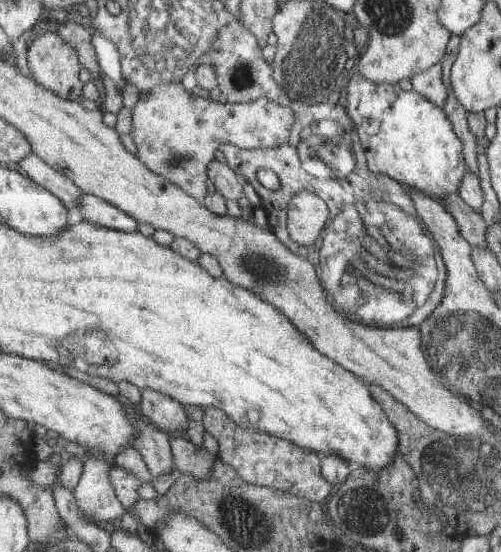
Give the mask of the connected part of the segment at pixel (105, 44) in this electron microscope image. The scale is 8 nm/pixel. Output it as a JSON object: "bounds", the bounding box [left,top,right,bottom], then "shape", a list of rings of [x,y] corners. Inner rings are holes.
{"bounds":[93,31,127,93],"shape":[[[98,31],[93,33],[93,44],[98,54],[101,70],[108,78],[114,81],[116,89],[121,93],[122,88],[127,81],[122,75],[123,67],[120,60],[118,46]]]}

